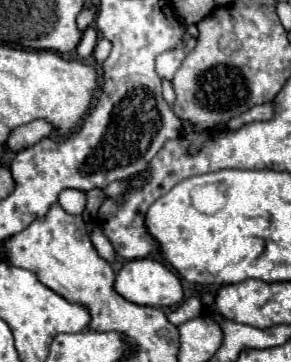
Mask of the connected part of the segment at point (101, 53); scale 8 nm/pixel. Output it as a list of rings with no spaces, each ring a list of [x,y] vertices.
[[[100,38],[98,44],[96,44],[96,50],[94,50],[94,58],[96,62],[104,62],[110,54],[110,48],[112,48],[112,42],[108,38]]]

